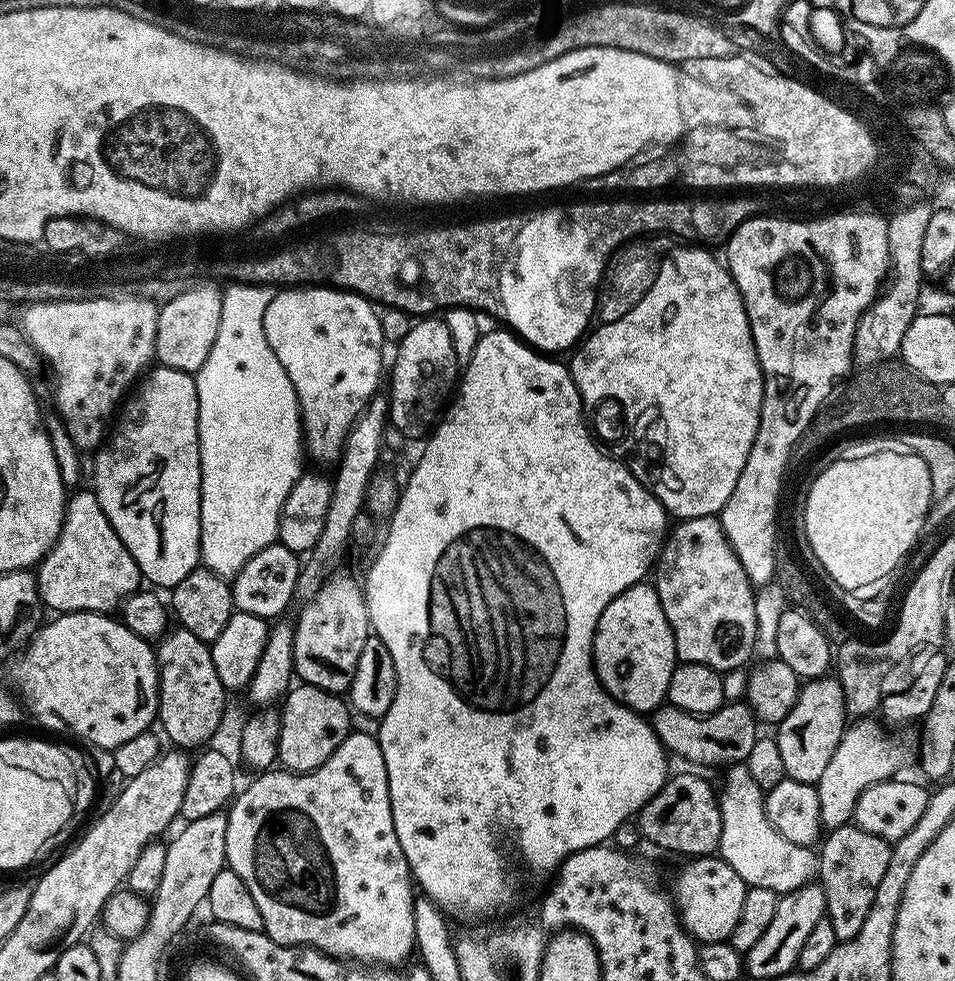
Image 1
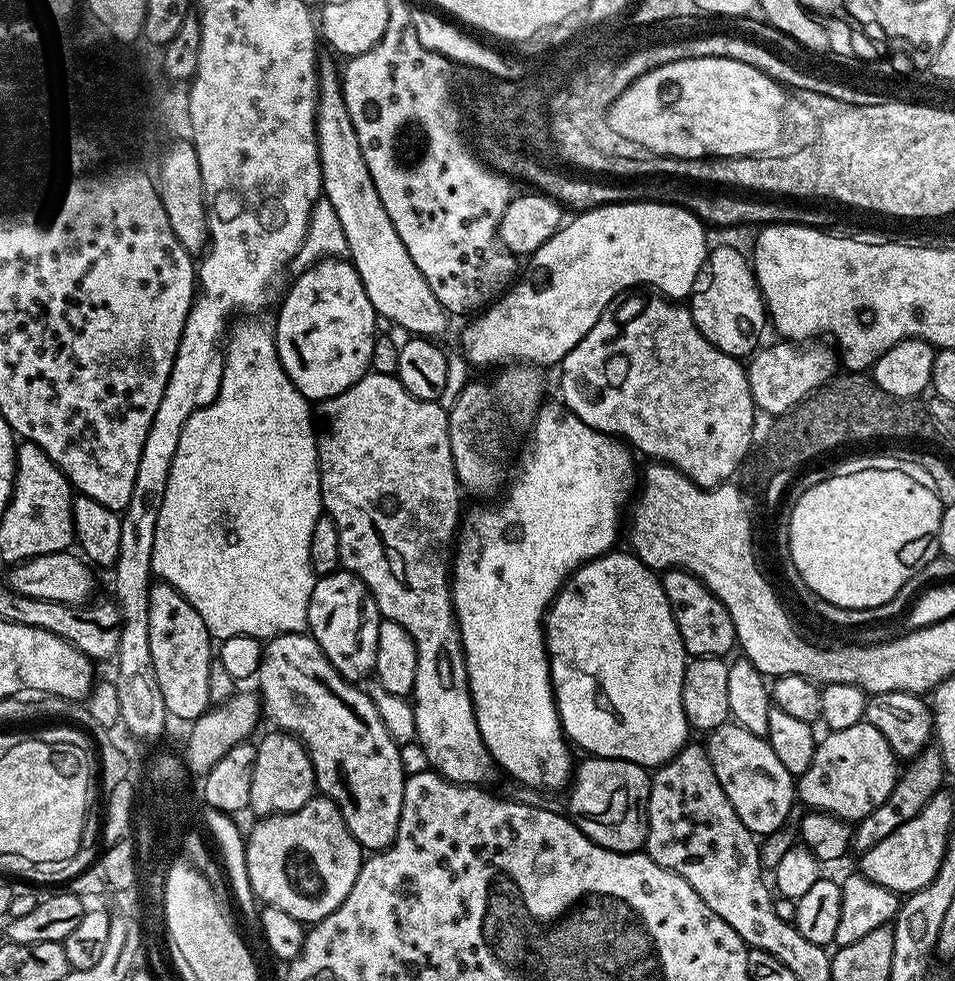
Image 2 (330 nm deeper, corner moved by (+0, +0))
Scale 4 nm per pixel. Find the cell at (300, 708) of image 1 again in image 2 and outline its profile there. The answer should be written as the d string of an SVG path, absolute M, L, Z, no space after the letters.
M272 730L256 744L254 758L254 778L250 782L250 802L248 808L256 811L257 817L281 816L284 812L293 812L311 800L317 791L316 775L312 769L312 760L304 745L286 732Z

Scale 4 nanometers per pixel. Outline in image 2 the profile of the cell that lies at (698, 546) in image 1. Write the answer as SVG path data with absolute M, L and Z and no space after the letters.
M674 568L663 573L662 583L666 590L666 598L670 602L670 610L674 614L674 622L678 626L678 634L689 657L724 658L731 648L737 647L734 622L726 606L722 606L720 599L698 577L690 575L683 568Z

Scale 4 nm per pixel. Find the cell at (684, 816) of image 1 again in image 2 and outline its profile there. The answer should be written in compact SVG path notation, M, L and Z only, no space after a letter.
M589 755L575 765L574 779L567 789L567 815L596 844L612 852L639 852L648 842L649 769L640 764Z

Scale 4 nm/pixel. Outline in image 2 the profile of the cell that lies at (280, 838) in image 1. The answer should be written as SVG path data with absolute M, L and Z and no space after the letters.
M319 794L293 812L284 812L281 816L266 816L255 821L252 833L247 833L245 848L246 870L253 894L261 905L278 910L286 910L290 918L311 926L317 924L326 914L334 914L342 902L346 902L346 894L354 887L354 878L358 878L358 870L366 859L365 849L350 834L338 806L333 800Z

